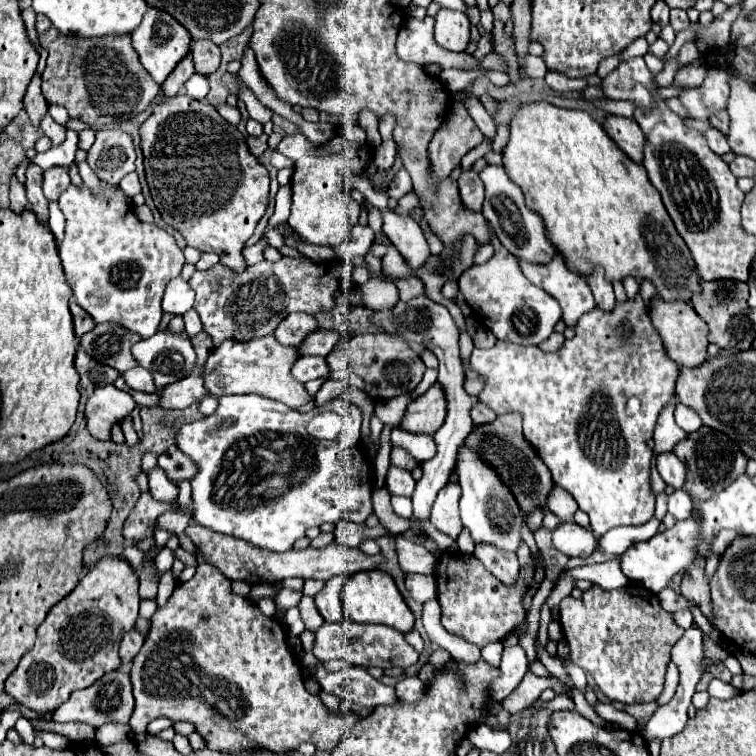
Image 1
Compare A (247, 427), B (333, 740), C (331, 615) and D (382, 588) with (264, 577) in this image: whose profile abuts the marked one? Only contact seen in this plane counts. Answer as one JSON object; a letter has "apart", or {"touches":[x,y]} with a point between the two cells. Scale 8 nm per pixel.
{"A":{"touches":[240,538]},"B":{"touches":[216,568]},"C":{"touches":[336,575]},"D":{"touches":[363,571]}}

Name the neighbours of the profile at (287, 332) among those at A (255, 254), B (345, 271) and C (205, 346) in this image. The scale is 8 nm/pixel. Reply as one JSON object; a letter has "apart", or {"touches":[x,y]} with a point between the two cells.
{"A":"apart","B":{"touches":[287,315]},"C":"apart"}

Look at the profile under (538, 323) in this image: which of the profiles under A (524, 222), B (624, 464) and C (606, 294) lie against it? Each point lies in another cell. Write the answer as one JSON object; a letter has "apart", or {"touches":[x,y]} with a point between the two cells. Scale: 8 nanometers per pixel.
{"A":{"touches":[508,251]},"B":{"touches":[516,343]},"C":"apart"}

